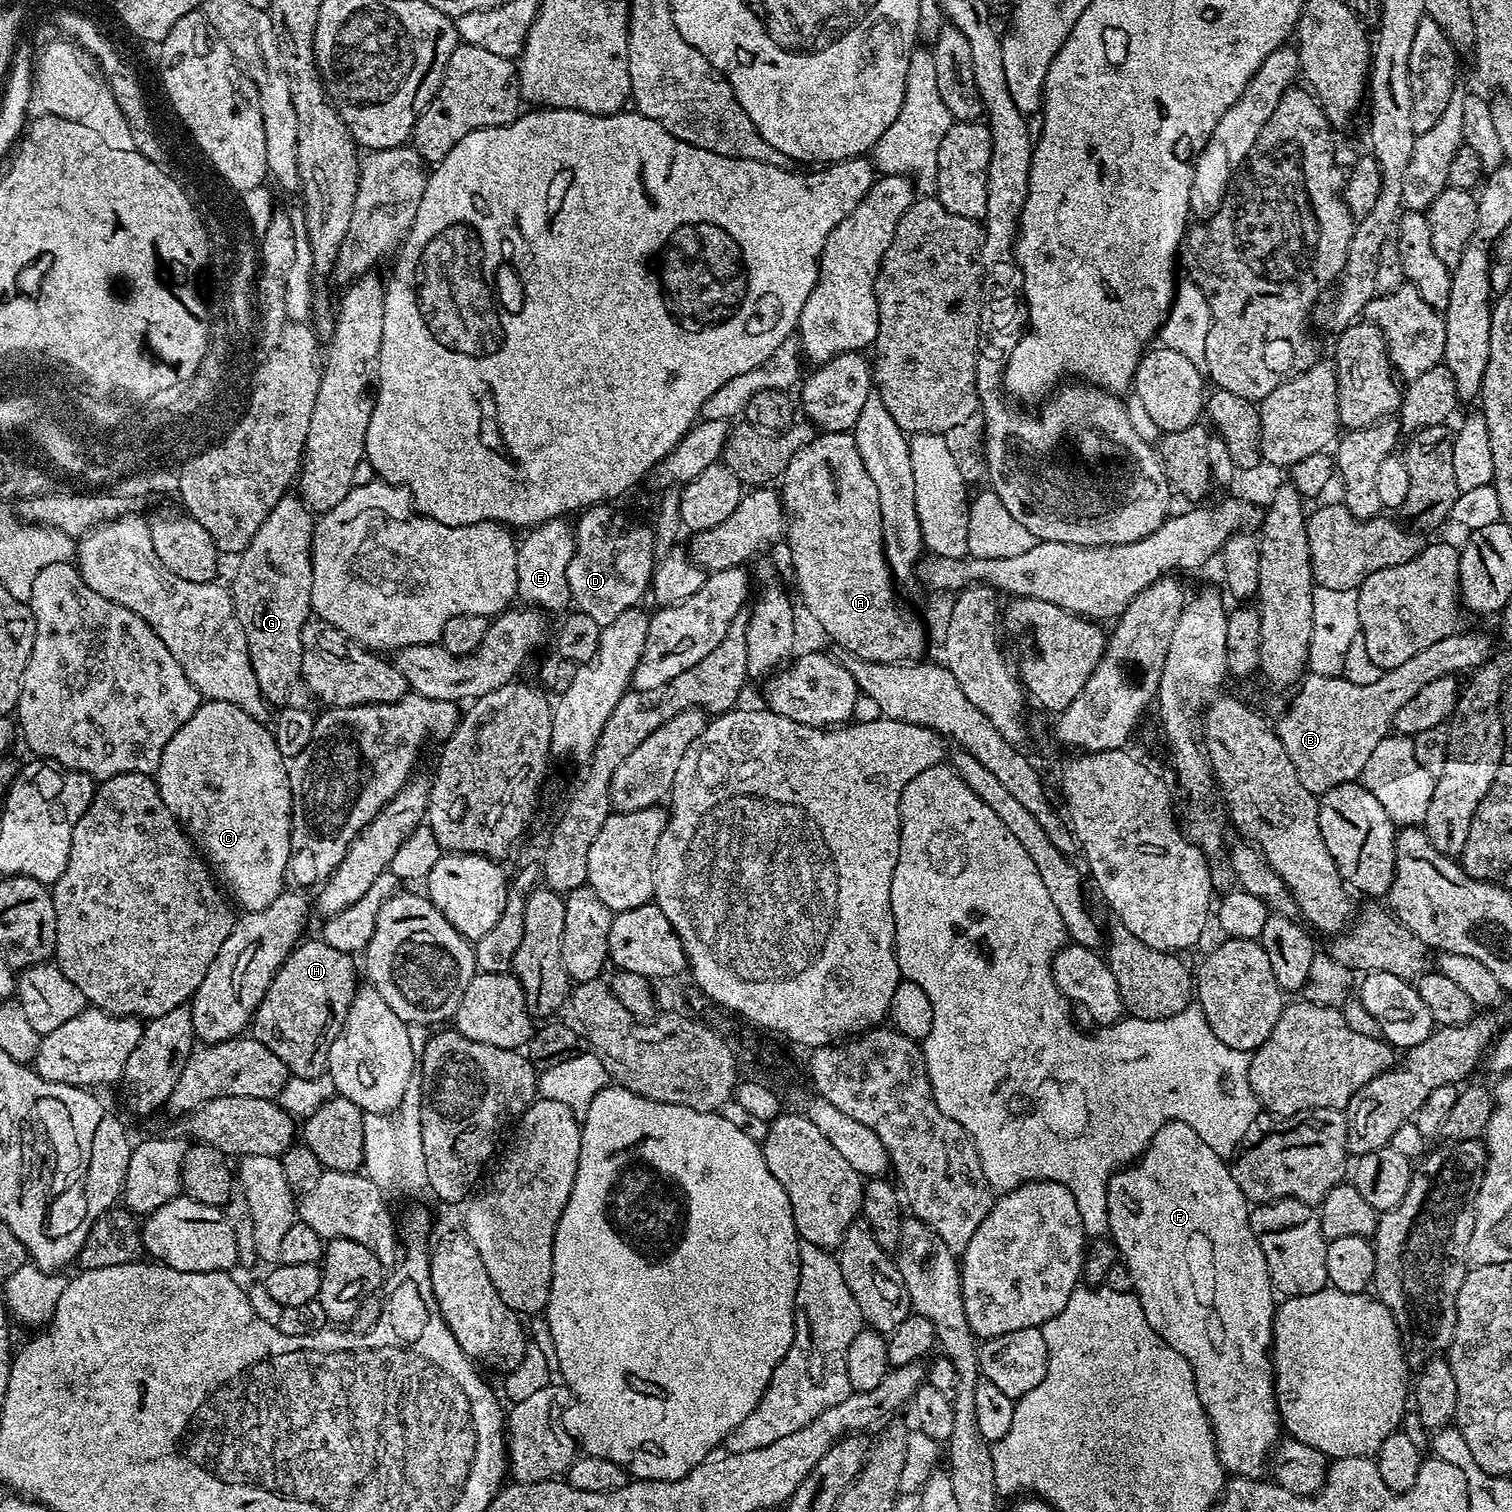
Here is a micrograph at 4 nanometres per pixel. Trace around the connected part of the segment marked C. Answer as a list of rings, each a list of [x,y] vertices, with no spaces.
[[[204,700],[200,708],[194,710],[190,722],[166,742],[160,769],[155,772],[154,779],[160,787],[162,802],[170,806],[192,843],[206,857],[209,869],[226,889],[227,895],[237,905],[240,903],[244,912],[266,910],[266,906],[270,906],[270,902],[274,902],[274,898],[286,888],[292,829],[288,764],[274,742],[271,727],[230,702]]]

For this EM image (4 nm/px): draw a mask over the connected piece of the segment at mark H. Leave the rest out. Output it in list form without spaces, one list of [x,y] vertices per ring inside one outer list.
[[[322,938],[307,940],[296,945],[296,949],[274,974],[258,1010],[252,1015],[250,1036],[262,1042],[262,1046],[266,1046],[274,1058],[282,1058],[291,1075],[318,1078],[328,1071],[330,1046],[334,1046],[334,1038],[338,1038],[338,1034],[344,1031],[348,1011],[356,997],[358,964],[352,961],[355,960],[353,953],[334,950],[334,946],[326,946]]]

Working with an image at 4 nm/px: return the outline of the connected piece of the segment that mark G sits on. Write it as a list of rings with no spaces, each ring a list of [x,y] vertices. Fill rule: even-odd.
[[[287,494],[277,502],[274,510],[270,510],[270,514],[266,514],[266,522],[262,522],[262,526],[258,526],[258,534],[254,534],[254,538],[250,538],[250,546],[246,546],[244,551],[239,553],[236,564],[236,573],[232,576],[232,584],[230,583],[230,591],[232,593],[232,605],[236,611],[238,622],[242,626],[242,634],[246,634],[246,646],[250,654],[250,666],[254,670],[254,678],[258,678],[258,686],[262,690],[265,701],[272,706],[284,706],[289,703],[288,695],[292,692],[295,684],[301,683],[300,671],[302,670],[302,630],[306,626],[306,622],[313,615],[312,610],[312,535],[316,532],[316,520],[314,513],[299,495]]]

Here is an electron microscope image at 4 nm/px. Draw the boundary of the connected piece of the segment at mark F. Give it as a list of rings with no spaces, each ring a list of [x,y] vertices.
[[[1171,1120],[1159,1128],[1135,1162],[1113,1172],[1106,1190],[1106,1210],[1107,1235],[1116,1245],[1126,1270],[1130,1270],[1146,1322],[1190,1362],[1198,1398],[1208,1411],[1225,1473],[1259,1477],[1282,1436],[1270,1355],[1272,1315],[1278,1300],[1262,1246],[1258,1246],[1254,1230],[1250,1230],[1250,1202],[1238,1190],[1231,1167],[1186,1122]]]

